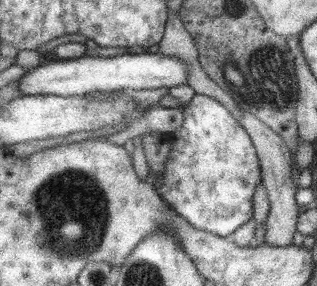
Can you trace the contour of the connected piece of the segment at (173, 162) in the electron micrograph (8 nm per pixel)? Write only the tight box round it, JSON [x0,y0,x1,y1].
[153,94,262,238]

